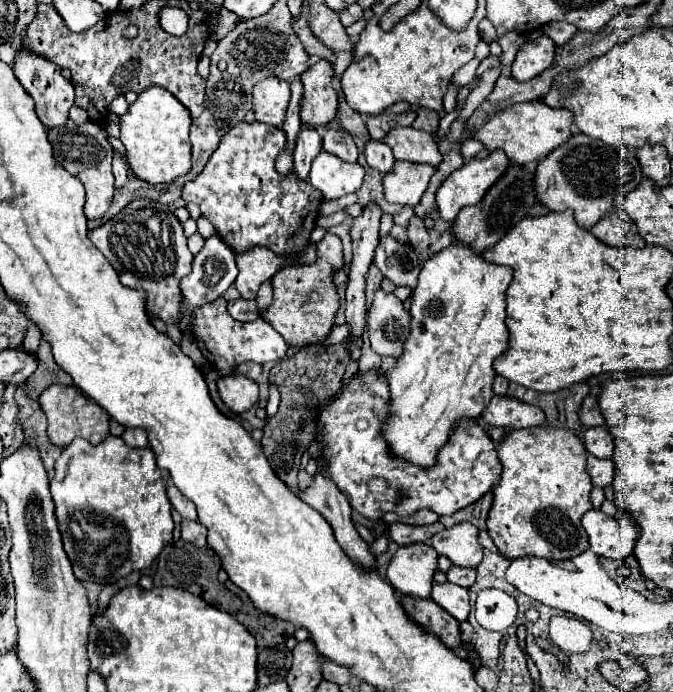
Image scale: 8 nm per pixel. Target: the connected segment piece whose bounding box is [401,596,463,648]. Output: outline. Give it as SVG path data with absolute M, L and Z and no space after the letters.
M403 596L401 604L403 604L405 612L419 626L423 626L427 632L439 636L441 640L449 640L449 648L463 646L459 642L459 622L453 620L453 616L449 616L439 604L435 604L429 598L421 600L421 598L413 598L413 596Z

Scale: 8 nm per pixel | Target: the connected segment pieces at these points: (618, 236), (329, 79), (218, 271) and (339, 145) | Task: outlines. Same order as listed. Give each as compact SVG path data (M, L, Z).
M613 212L601 218L591 228L591 234L613 248L645 248L645 242L641 242L641 238L637 236L633 222L623 212Z
M327 60L315 62L301 74L301 122L311 128L329 124L337 116L337 90L333 88L333 66Z
M217 234L211 236L211 238L207 238L203 250L195 256L191 274L187 274L185 280L179 282L179 288L181 288L181 308L179 310L183 314L183 318L179 322L179 328L181 328L183 334L189 332L187 326L191 326L191 314L193 314L193 310L199 308L199 306L203 306L203 304L213 302L219 296L223 296L227 292L227 288L235 282L235 278L237 278L237 266L235 266L235 258L233 256L235 254L231 252L231 248Z
M329 128L327 134L323 136L323 150L329 154L335 154L345 162L357 162L357 156L359 156L353 136L345 130Z

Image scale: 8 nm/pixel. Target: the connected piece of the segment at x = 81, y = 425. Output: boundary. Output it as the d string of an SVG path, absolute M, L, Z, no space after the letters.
M53 384L39 396L39 404L41 404L43 414L47 416L47 438L53 446L65 448L67 444L71 444L73 438L85 438L93 446L97 446L109 436L107 412L103 408L99 408L93 400L85 398L83 392L79 392L75 386Z

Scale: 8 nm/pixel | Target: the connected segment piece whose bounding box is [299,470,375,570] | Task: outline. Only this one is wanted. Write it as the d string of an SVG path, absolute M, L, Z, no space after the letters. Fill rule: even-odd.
M319 470L315 472L313 482L311 482L305 490L299 492L299 498L305 500L313 510L317 510L317 512L331 524L337 542L341 544L341 548L343 548L355 562L359 562L359 564L361 564L363 568L367 568L367 570L373 568L375 558L373 558L373 554L369 552L369 544L357 534L357 530L355 530L355 526L353 526L353 520L351 520L351 506L349 506L347 496L345 496L327 476L323 476L323 472L319 472Z

